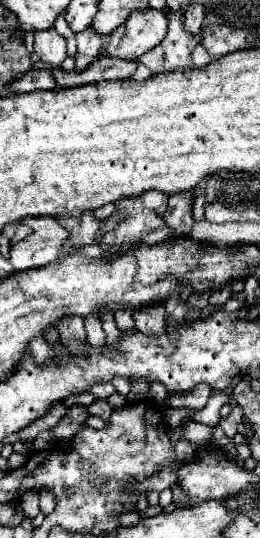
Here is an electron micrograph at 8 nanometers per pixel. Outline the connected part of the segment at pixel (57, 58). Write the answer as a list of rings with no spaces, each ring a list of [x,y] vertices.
[[[54,27],[46,29],[46,31],[36,31],[34,54],[44,63],[60,65],[68,55],[66,53],[66,39]]]

